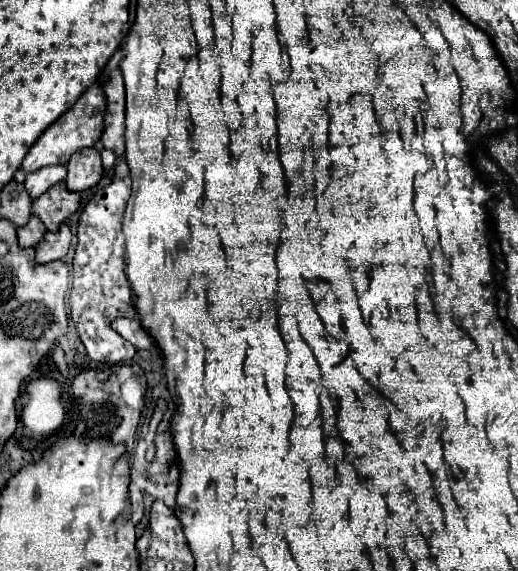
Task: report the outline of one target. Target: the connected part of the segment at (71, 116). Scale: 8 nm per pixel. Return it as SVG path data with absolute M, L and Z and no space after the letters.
M90 85L84 95L78 99L78 103L74 107L70 107L70 111L66 111L60 119L56 119L40 137L38 141L30 147L30 151L24 157L22 169L24 173L32 173L38 171L42 167L48 165L66 165L68 159L84 147L92 147L102 133L102 119L106 113L106 97L102 95L100 85Z

